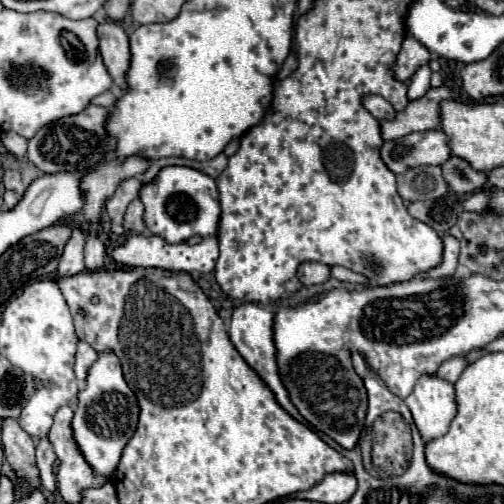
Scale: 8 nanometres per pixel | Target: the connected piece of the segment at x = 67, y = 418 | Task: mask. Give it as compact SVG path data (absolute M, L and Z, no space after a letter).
M62 407L54 415L54 425L50 429L50 443L54 445L56 457L62 461L58 471L58 491L66 503L80 503L82 491L92 487L102 487L110 479L106 475L94 475L92 467L80 453L72 437L72 407Z

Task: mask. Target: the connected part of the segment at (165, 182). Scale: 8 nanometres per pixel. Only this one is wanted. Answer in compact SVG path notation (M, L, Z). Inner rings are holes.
M164 167L156 179L150 185L144 185L140 189L140 199L144 203L144 225L148 227L148 231L156 237L162 237L166 243L174 245L174 243L184 243L188 241L192 235L200 235L200 237L210 237L216 235L218 231L218 221L220 221L220 199L218 199L218 189L212 177L190 169L190 167Z

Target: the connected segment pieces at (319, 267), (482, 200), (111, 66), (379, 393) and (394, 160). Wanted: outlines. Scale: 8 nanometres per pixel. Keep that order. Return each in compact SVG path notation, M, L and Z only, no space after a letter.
M304 261L298 265L296 277L304 283L304 285L314 285L314 283L324 283L330 277L330 267L324 263L312 263L312 261Z
M482 191L482 193L474 193L474 195L466 197L466 199L464 199L464 203L462 203L462 211L482 213L482 211L488 207L488 197L490 197L490 193L488 193L488 191Z
M106 21L100 23L98 37L100 37L100 55L104 59L110 77L122 91L128 91L128 83L126 83L126 73L130 67L128 33L124 31L122 25L114 21Z
M368 373L364 377L364 386L368 394L366 425L372 425L374 419L386 411L398 411L398 413L402 413L402 417L406 417L406 421L412 419L404 401L400 397L396 397L394 393L390 393L384 385L380 385L380 381L376 377L372 377L372 373Z
M426 131L410 133L398 141L386 141L380 149L380 157L384 165L398 175L418 165L442 165L450 157L450 149L446 149L442 131Z

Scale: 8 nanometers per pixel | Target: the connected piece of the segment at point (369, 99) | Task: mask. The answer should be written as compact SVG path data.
M362 95L362 105L380 121L382 117L394 117L394 107L380 95Z

